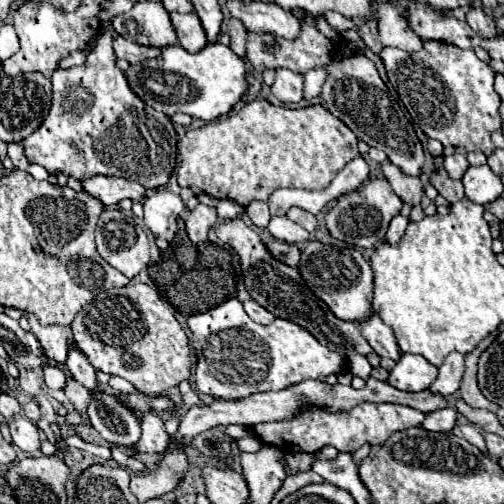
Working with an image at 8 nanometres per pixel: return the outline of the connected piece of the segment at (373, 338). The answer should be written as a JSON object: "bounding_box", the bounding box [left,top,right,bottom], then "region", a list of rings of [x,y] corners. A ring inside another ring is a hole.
{"bounding_box":[359,314,401,362],"region":[[[373,314],[369,320],[361,322],[359,326],[361,326],[361,332],[363,332],[365,340],[371,344],[371,348],[381,358],[385,356],[385,358],[391,358],[395,362],[401,358],[401,352],[397,348],[397,340],[393,336],[393,330],[387,324],[383,324],[383,320],[377,314]]]}

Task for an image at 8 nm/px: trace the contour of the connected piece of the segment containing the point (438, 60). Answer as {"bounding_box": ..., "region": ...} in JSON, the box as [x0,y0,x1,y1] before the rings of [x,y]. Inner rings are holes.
{"bounding_box":[381,40,501,156],"region":[[[425,40],[423,50],[413,54],[399,48],[383,48],[381,60],[413,122],[429,138],[439,140],[443,146],[459,146],[467,152],[483,152],[485,156],[495,150],[491,134],[501,132],[501,98],[493,88],[495,72],[473,50],[461,50],[455,44],[441,44],[439,40]]]}

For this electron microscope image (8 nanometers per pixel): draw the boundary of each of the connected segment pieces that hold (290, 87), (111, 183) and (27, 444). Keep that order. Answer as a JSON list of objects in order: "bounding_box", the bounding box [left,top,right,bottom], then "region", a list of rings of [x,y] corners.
[{"bounding_box":[271,68,303,104],"region":[[[277,68],[275,70],[275,82],[271,86],[271,92],[283,104],[301,102],[303,100],[303,76],[301,74],[295,74],[291,70]]]},{"bounding_box":[83,176,145,206],"region":[[[93,176],[83,180],[83,188],[87,194],[91,194],[93,198],[99,198],[105,206],[117,204],[123,198],[129,200],[141,200],[145,196],[145,188],[137,182],[125,180],[125,178],[111,178],[111,176]]]},{"bounding_box":[11,416,41,454],"region":[[[19,416],[13,420],[11,428],[11,436],[13,436],[13,444],[19,446],[21,450],[33,454],[41,448],[41,440],[39,440],[39,428],[25,416]]]}]

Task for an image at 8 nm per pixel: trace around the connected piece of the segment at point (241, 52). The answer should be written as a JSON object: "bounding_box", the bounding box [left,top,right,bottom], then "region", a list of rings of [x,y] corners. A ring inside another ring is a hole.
{"bounding_box":[227,18,247,58],"region":[[[231,18],[229,24],[227,24],[227,34],[229,34],[229,38],[231,38],[231,46],[229,46],[229,48],[231,48],[239,58],[245,58],[245,42],[247,42],[247,30],[245,30],[245,26],[243,26],[239,20]]]}

